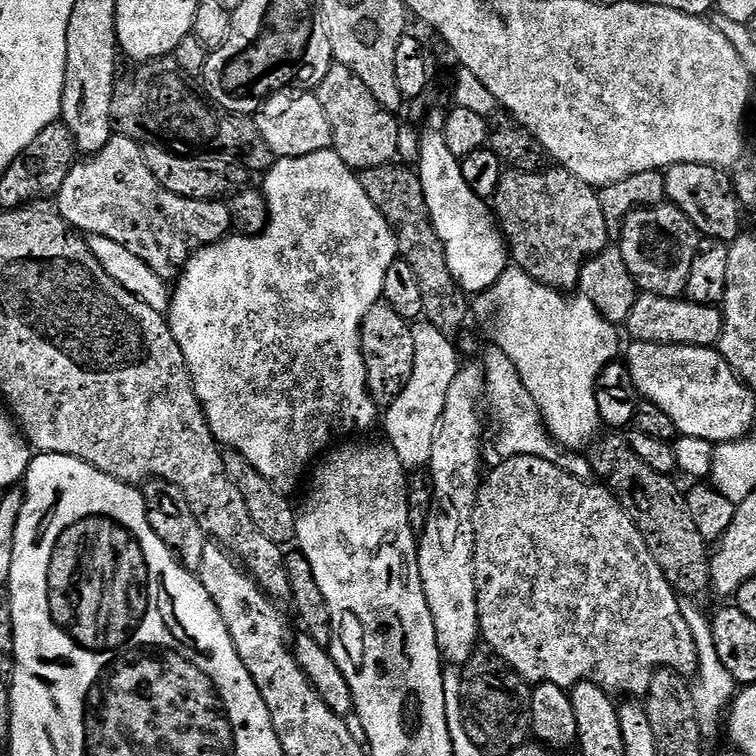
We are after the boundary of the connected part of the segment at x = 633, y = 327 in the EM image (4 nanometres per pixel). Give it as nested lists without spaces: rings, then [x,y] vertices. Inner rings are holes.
[[[637,295],[634,310],[630,310],[626,331],[633,341],[655,344],[681,344],[695,348],[710,348],[720,343],[724,313],[710,304],[696,304],[687,298],[671,300],[665,296]]]

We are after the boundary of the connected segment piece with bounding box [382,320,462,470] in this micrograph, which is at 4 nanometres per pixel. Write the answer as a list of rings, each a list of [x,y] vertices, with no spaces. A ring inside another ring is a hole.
[[[418,320],[412,324],[414,334],[414,370],[407,380],[403,393],[389,403],[386,418],[382,420],[382,428],[388,434],[388,442],[392,445],[409,470],[425,467],[431,458],[437,432],[440,428],[446,406],[446,396],[452,380],[458,374],[461,355],[455,341],[444,334],[427,320]]]

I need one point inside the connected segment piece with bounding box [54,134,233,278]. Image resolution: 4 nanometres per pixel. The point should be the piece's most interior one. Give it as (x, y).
(112, 193)

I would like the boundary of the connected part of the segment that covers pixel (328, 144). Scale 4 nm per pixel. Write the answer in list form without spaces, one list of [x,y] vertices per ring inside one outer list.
[[[293,86],[276,92],[260,105],[260,111],[255,113],[254,119],[262,138],[266,138],[267,146],[277,158],[305,156],[332,148],[330,118],[326,118],[326,110],[322,110],[322,102],[318,102],[315,91]]]

